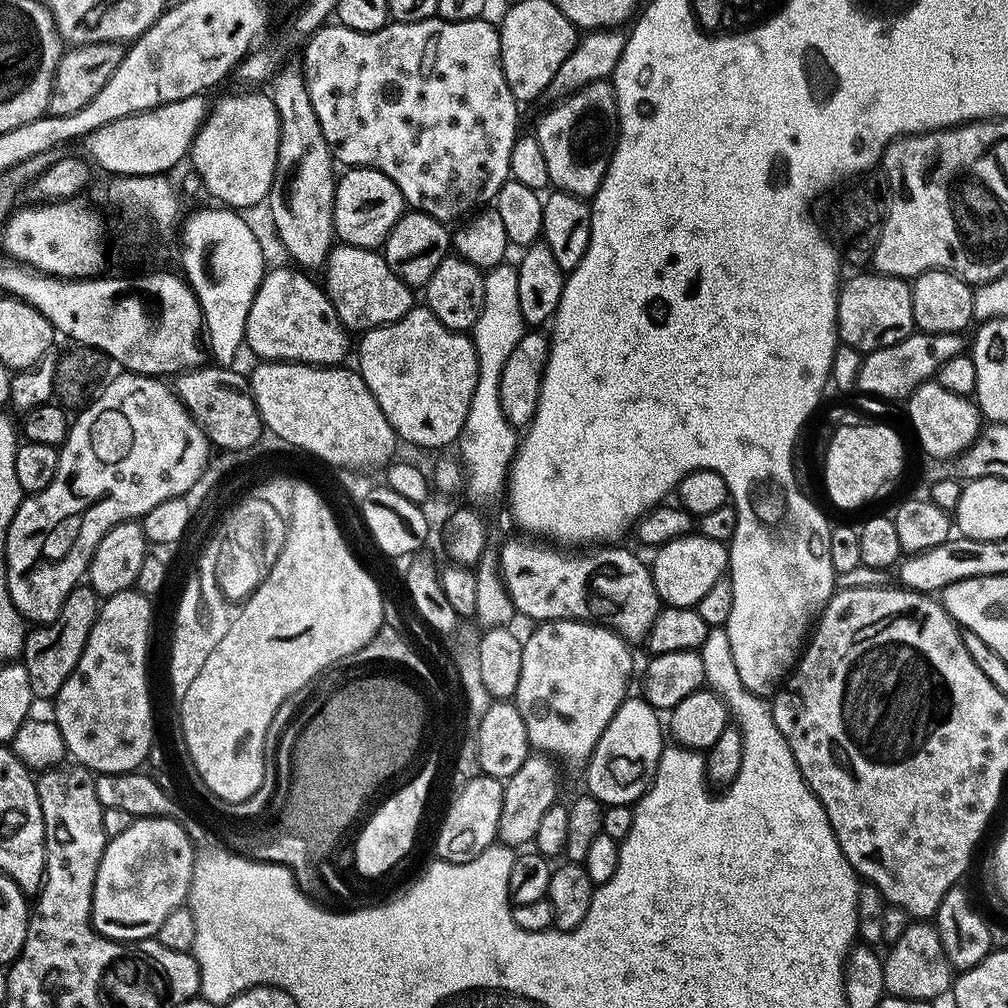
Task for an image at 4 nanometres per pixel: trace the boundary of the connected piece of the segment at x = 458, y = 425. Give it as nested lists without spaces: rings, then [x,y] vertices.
[[[414,306],[398,322],[390,322],[372,328],[369,332],[363,333],[359,340],[360,353],[357,354],[356,360],[360,363],[358,365],[360,377],[366,382],[370,394],[374,394],[374,402],[378,402],[378,406],[382,406],[382,414],[386,414],[386,422],[390,422],[390,426],[396,431],[397,437],[403,443],[405,440],[406,443],[413,444],[416,448],[444,448],[447,444],[455,445],[463,428],[463,423],[466,422],[467,410],[474,395],[475,386],[478,385],[478,358],[476,357],[473,337],[463,332],[452,332],[446,326],[442,326],[442,322],[438,322],[438,318],[434,318],[434,314],[426,306]]]

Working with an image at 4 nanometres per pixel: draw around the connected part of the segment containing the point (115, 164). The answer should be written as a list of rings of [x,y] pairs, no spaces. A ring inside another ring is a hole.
[[[203,93],[178,102],[164,103],[149,111],[135,112],[98,127],[86,138],[89,157],[112,176],[165,175],[189,155],[193,138],[203,126],[210,102]]]

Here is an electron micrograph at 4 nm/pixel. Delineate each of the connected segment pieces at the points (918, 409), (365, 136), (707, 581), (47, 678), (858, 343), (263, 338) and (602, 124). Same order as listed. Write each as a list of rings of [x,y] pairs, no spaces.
[[[935,379],[924,381],[906,398],[908,404],[908,420],[912,423],[912,428],[916,431],[916,436],[920,439],[920,444],[924,447],[924,452],[933,461],[939,462],[948,459],[950,456],[957,456],[959,452],[964,451],[969,444],[975,440],[982,427],[982,413],[975,403],[969,397],[959,396],[946,386],[937,384]]]
[[[488,18],[478,20],[419,20],[409,24],[388,22],[377,32],[364,33],[350,29],[339,22],[328,22],[307,37],[304,48],[302,67],[306,86],[310,90],[310,100],[314,102],[314,114],[318,114],[318,122],[322,126],[322,134],[328,147],[332,149],[332,159],[337,165],[353,168],[376,168],[397,184],[404,196],[405,205],[417,212],[425,212],[435,220],[445,222],[459,221],[496,200],[503,186],[510,179],[510,150],[514,150],[514,142],[518,135],[516,129],[516,108],[518,102],[514,94],[510,94],[510,86],[506,86],[506,74],[502,70],[502,46],[500,30]]]
[[[699,534],[680,536],[676,540],[669,541],[668,544],[657,547],[654,554],[656,554],[656,557],[650,560],[650,571],[656,592],[665,605],[674,608],[691,608],[696,606],[716,583],[725,579],[726,573],[729,571],[728,548],[725,542],[714,542],[710,538]]]
[[[77,586],[72,589],[66,602],[60,608],[60,613],[56,619],[47,626],[40,626],[35,629],[36,633],[29,635],[24,642],[22,653],[22,663],[26,666],[26,672],[30,676],[30,686],[32,687],[33,697],[51,701],[62,690],[62,682],[74,674],[74,666],[78,666],[78,658],[82,658],[82,650],[88,641],[88,634],[96,621],[96,613],[100,610],[101,601],[98,599],[93,588],[87,586]]]
[[[864,270],[861,276],[852,276],[841,283],[836,297],[836,331],[840,344],[848,344],[861,354],[882,350],[902,342],[912,335],[914,302],[912,289],[907,279],[899,276],[885,276],[875,270]]]
[[[292,266],[273,267],[264,273],[246,318],[244,336],[247,350],[261,361],[336,366],[347,354],[349,333],[328,301],[328,293],[308,276]]]
[[[595,80],[593,84],[582,86],[577,92],[569,92],[556,102],[534,128],[542,154],[546,154],[551,187],[575,196],[595,196],[612,161],[619,126],[616,89],[608,80]]]

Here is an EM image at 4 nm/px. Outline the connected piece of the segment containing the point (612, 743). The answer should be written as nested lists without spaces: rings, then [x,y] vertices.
[[[629,695],[618,706],[600,743],[594,746],[591,760],[586,764],[586,782],[602,782],[600,803],[605,806],[635,805],[652,785],[656,771],[659,770],[659,762],[665,755],[666,728],[660,725],[661,713],[647,700],[636,696]]]

